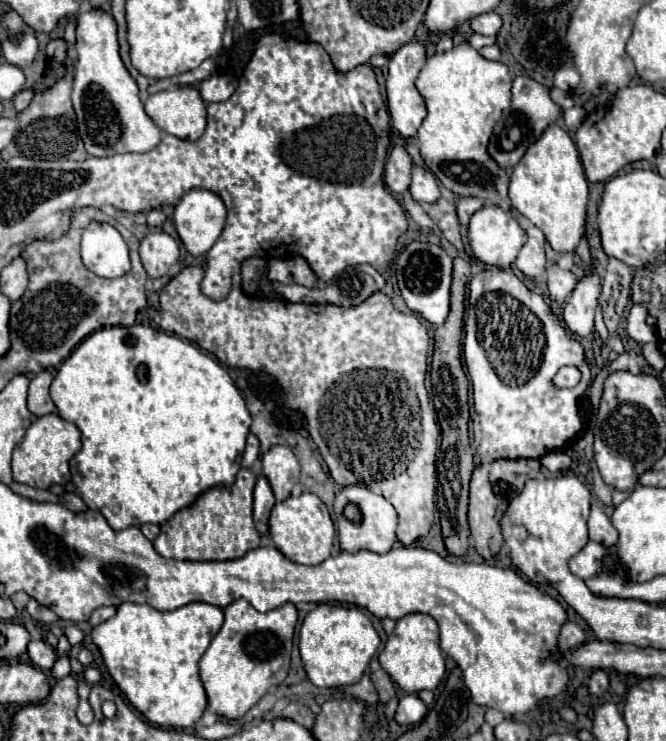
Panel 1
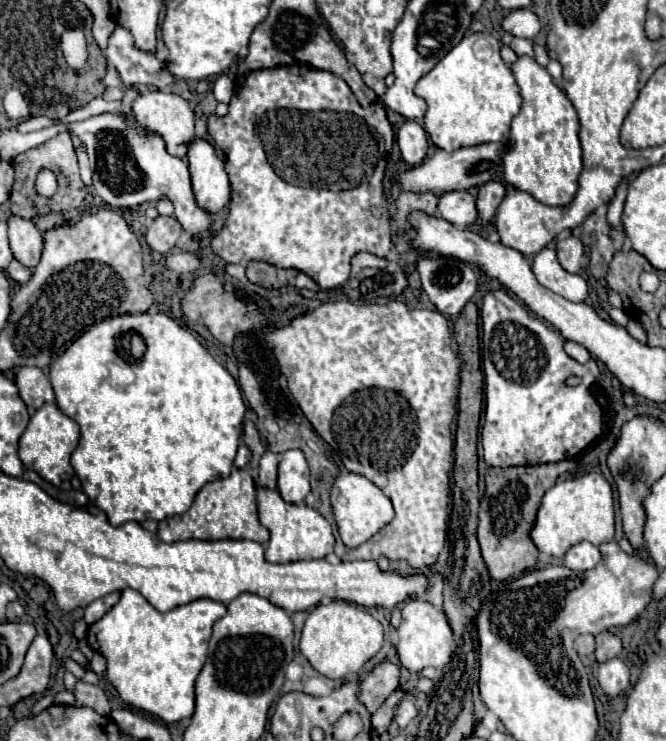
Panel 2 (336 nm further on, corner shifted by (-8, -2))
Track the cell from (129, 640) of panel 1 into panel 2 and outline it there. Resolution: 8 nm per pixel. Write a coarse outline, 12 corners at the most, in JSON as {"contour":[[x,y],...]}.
{"contour":[[138,591],[88,627],[126,703],[176,723],[226,605]]}

